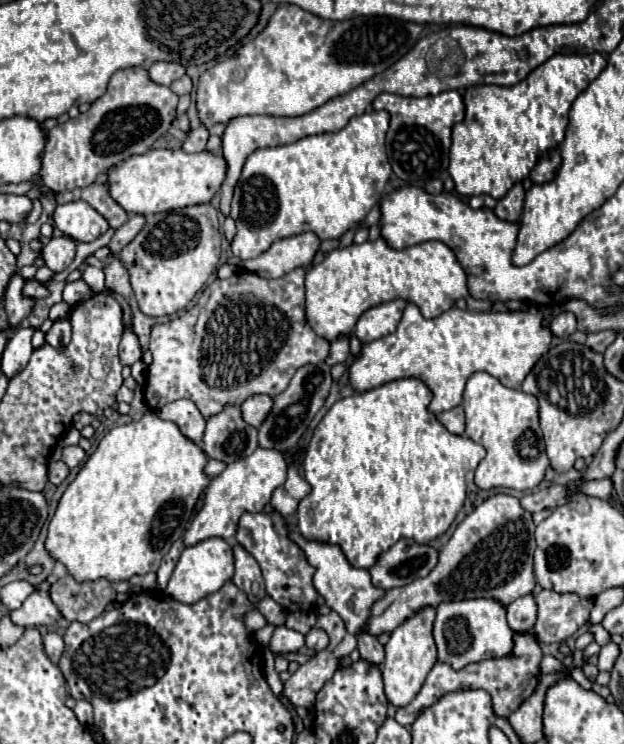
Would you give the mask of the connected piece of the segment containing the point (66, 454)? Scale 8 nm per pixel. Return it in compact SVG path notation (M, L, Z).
M74 445L74 447L64 447L64 451L62 451L62 461L64 461L68 467L76 467L82 459L84 459L84 451L82 451L78 445Z

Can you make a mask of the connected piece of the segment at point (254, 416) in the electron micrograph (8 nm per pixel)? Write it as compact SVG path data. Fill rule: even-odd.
M252 395L240 405L242 419L252 427L258 427L266 419L270 409L272 409L272 397L268 395Z

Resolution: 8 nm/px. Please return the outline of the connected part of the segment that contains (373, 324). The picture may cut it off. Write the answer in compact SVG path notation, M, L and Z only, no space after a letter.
M392 299L388 303L380 303L364 311L356 323L356 335L362 343L370 343L384 335L396 331L396 323L406 307L404 299Z

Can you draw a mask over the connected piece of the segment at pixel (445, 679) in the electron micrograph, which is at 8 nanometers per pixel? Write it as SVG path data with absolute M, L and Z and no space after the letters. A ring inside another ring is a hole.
M516 633L514 635L514 649L506 657L470 663L470 665L466 665L466 667L462 667L458 671L452 669L452 665L448 665L448 663L436 663L432 667L432 671L428 673L420 693L414 697L412 703L408 703L406 707L400 707L396 711L394 719L400 725L410 727L424 709L434 705L446 693L450 693L450 691L468 691L468 689L484 689L484 691L488 691L490 697L492 697L494 715L508 717L510 713L514 713L526 701L528 695L534 693L534 687L538 685L538 679L540 679L540 661L542 661L542 651L540 651L540 645L538 645L536 637L530 635L530 633ZM532 677L536 677L534 685L530 683Z

